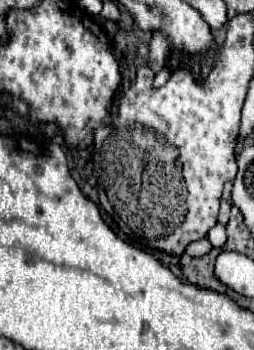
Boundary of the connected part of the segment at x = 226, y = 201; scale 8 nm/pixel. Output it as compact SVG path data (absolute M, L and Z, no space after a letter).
M228 182L224 186L224 192L222 192L222 204L220 204L220 214L218 214L218 222L220 224L226 224L228 222L228 216L230 216L230 192L232 192L232 182Z

